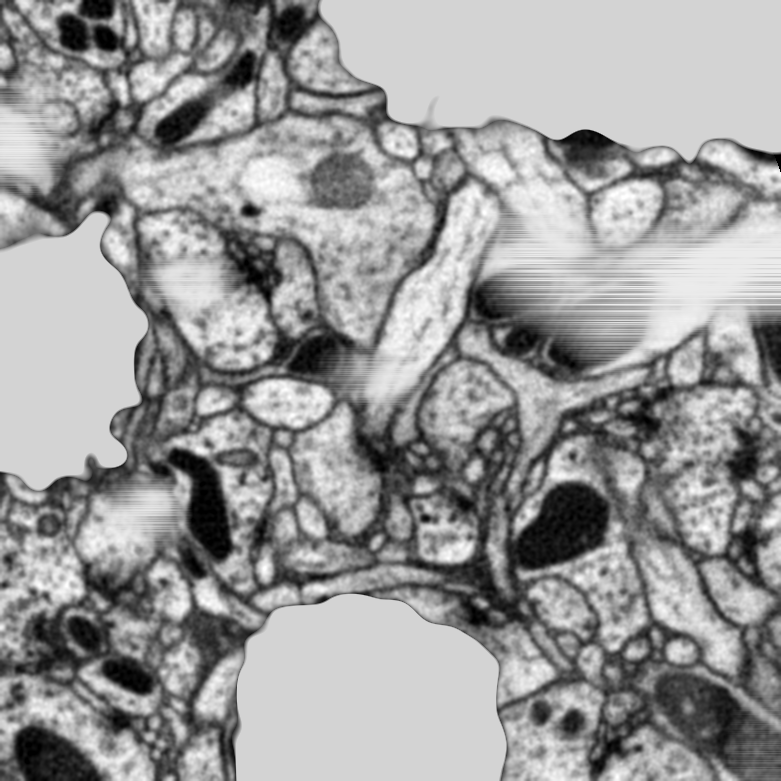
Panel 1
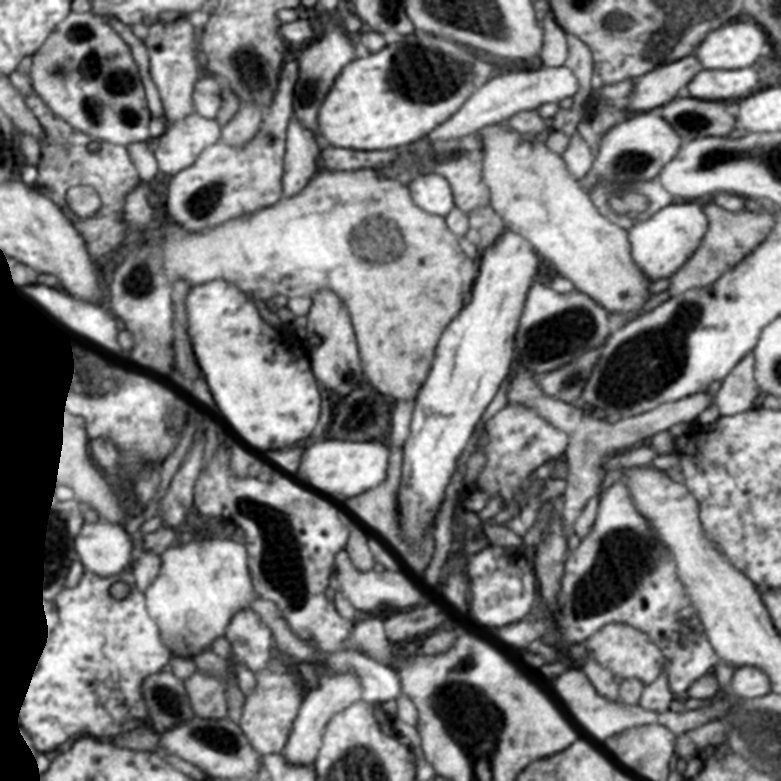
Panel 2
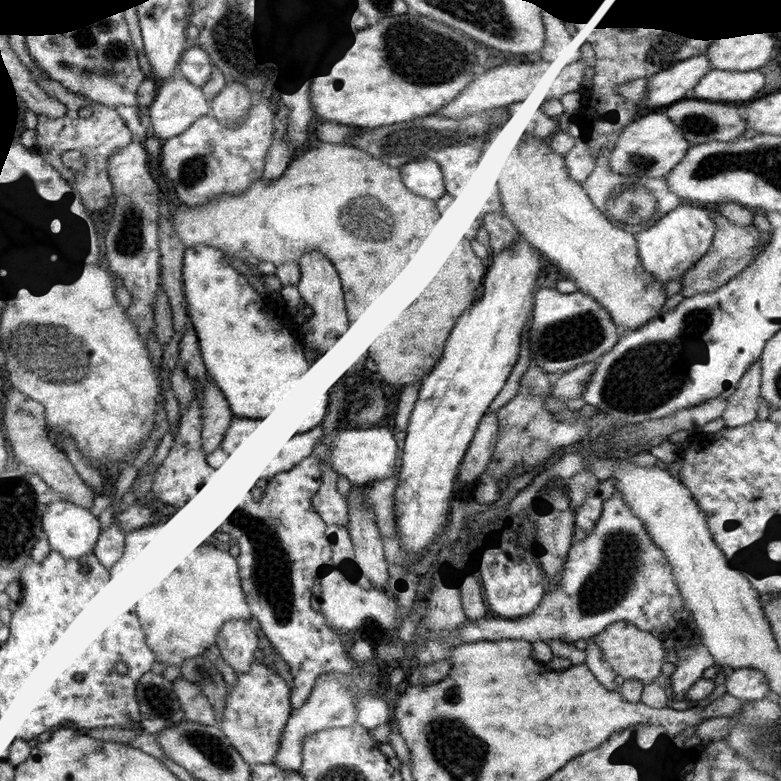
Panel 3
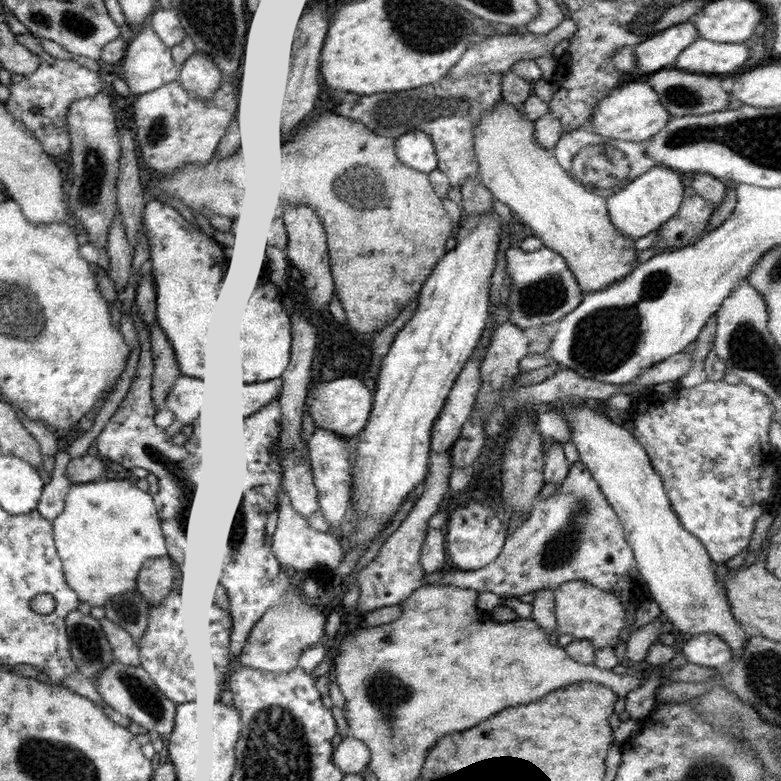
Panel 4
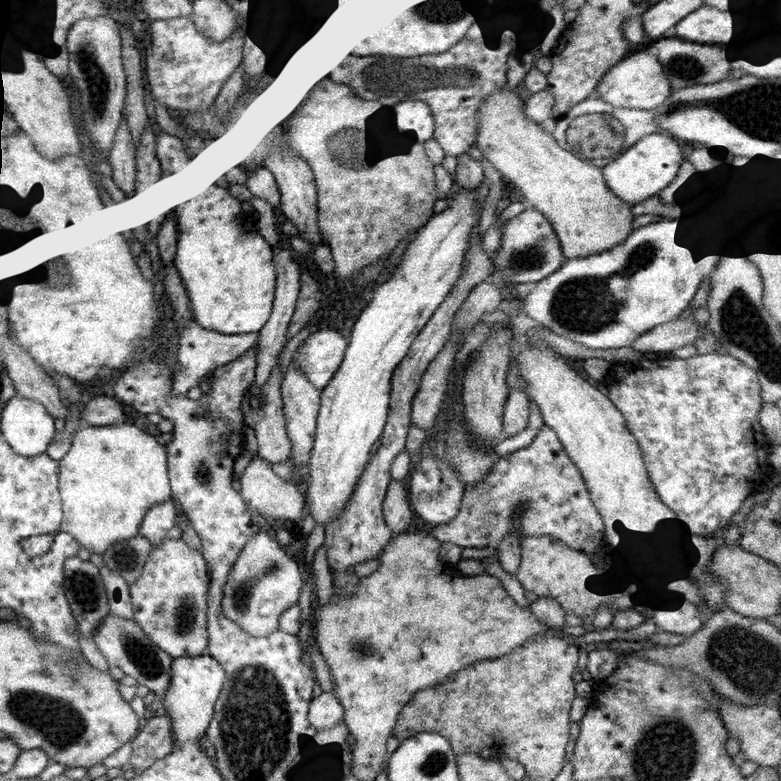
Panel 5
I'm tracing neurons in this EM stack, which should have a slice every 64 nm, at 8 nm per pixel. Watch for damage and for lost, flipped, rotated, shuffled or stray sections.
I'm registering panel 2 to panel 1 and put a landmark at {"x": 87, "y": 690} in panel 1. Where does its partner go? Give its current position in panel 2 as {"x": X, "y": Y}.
{"x": 169, "y": 755}

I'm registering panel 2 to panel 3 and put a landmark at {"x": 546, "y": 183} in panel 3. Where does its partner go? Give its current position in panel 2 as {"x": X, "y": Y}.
{"x": 539, "y": 184}

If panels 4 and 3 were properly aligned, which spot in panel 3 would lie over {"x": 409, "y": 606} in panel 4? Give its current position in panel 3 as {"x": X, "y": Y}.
{"x": 465, "y": 662}

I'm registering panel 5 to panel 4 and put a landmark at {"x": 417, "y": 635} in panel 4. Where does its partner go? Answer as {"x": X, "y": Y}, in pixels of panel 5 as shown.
{"x": 389, "y": 588}

